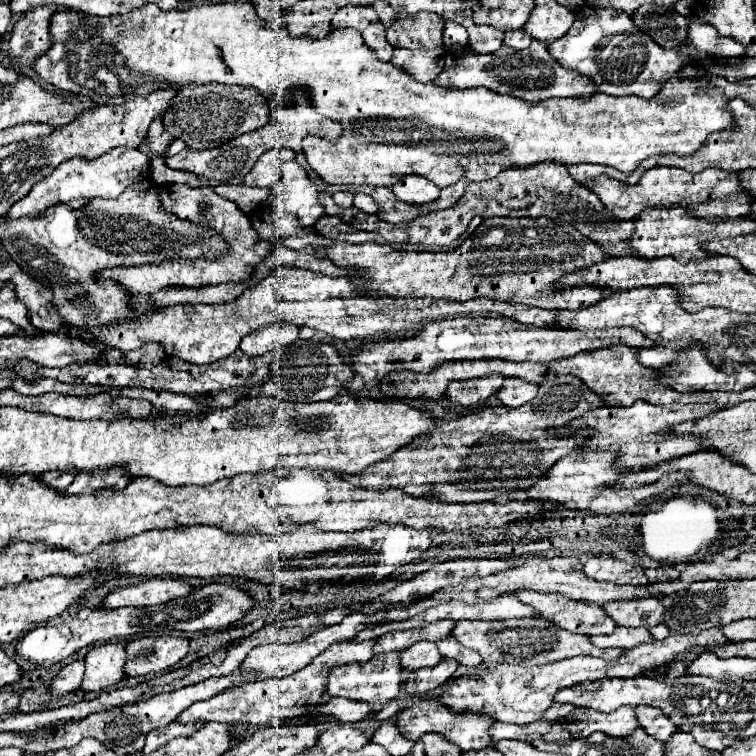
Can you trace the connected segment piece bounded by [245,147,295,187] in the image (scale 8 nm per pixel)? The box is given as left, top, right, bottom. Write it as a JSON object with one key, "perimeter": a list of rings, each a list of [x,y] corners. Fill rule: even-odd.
{"perimeter":[[[269,149],[265,151],[255,167],[251,169],[251,173],[245,177],[245,185],[251,187],[273,187],[277,183],[277,179],[281,177],[281,165],[285,161],[295,159],[295,151],[293,149]]]}

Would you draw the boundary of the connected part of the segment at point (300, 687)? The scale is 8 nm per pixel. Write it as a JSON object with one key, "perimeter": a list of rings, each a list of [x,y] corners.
{"perimeter":[[[343,641],[331,645],[323,655],[319,655],[309,667],[283,677],[283,679],[261,679],[243,685],[235,685],[233,689],[223,691],[223,695],[215,695],[207,701],[197,701],[187,707],[177,721],[179,723],[197,723],[197,721],[223,721],[223,723],[251,723],[251,725],[279,725],[281,719],[287,719],[287,713],[295,705],[319,705],[323,693],[327,691],[327,675],[331,667],[359,663],[373,657],[375,641]]]}

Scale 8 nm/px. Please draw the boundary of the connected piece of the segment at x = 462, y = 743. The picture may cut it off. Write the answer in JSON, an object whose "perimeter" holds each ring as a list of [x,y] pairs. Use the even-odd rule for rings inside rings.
{"perimeter":[[[415,699],[409,709],[397,715],[395,725],[399,727],[399,733],[411,741],[417,741],[423,733],[441,733],[447,741],[455,743],[461,751],[479,751],[491,745],[491,739],[487,735],[487,727],[491,727],[491,719],[487,719],[487,715],[451,715],[443,711],[443,707],[435,703],[435,699]]]}

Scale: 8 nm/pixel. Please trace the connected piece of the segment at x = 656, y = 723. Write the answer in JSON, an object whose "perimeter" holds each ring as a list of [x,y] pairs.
{"perimeter":[[[635,707],[635,715],[639,721],[639,727],[647,731],[647,735],[655,737],[657,741],[667,741],[677,727],[663,715],[663,711],[655,707]]]}

